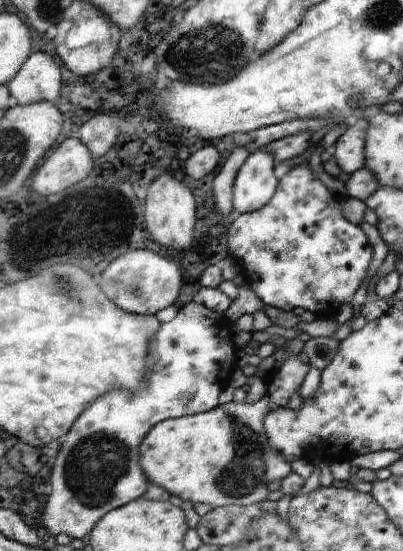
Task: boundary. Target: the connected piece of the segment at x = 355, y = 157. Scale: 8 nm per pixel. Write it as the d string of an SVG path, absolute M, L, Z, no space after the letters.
M360 118L354 126L346 128L344 134L336 138L332 144L332 154L336 164L346 172L354 174L366 166L366 134L368 134L368 120Z

